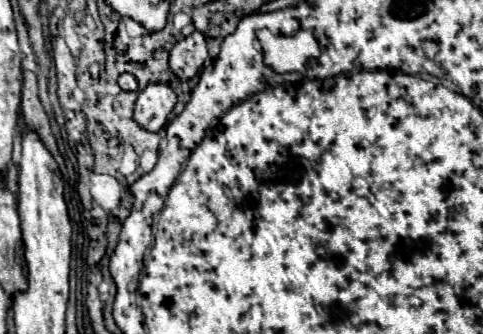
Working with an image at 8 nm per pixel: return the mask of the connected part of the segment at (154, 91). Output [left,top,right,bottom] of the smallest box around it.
[133,84,177,132]

